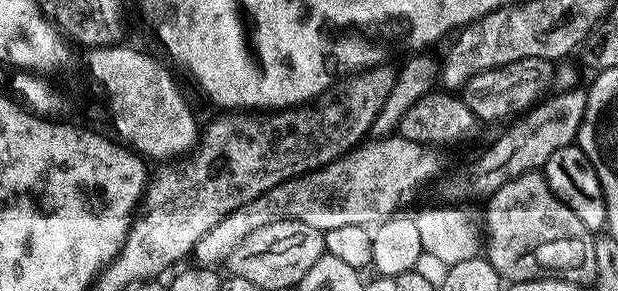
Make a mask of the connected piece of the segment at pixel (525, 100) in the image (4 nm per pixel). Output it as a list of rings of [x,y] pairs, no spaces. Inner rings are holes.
[[[527,57],[524,60],[501,65],[499,68],[486,69],[477,73],[462,89],[461,99],[480,121],[503,120],[506,116],[515,118],[528,111],[548,91],[546,88],[552,87],[552,84],[552,61],[542,60],[539,57]]]

